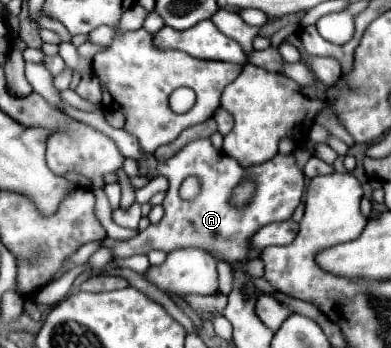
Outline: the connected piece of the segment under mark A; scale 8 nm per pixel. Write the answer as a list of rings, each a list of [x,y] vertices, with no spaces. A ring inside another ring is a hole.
[[[63,103],[63,111],[83,123],[93,125],[95,129],[103,131],[107,137],[111,137],[119,151],[125,157],[133,157],[147,165],[147,171],[151,177],[167,177],[169,179],[169,193],[165,195],[163,207],[165,217],[157,225],[149,225],[145,231],[139,231],[129,241],[115,241],[111,237],[105,237],[101,247],[107,247],[113,255],[113,259],[125,259],[133,255],[147,255],[153,249],[171,253],[181,247],[201,247],[209,251],[215,259],[229,259],[229,261],[243,261],[251,259],[251,235],[259,231],[263,225],[269,225],[273,221],[289,219],[295,211],[295,207],[301,201],[303,189],[305,189],[305,177],[301,169],[295,165],[295,159],[291,155],[275,155],[271,161],[253,165],[253,167],[241,167],[235,159],[227,157],[223,151],[217,151],[209,139],[195,139],[187,143],[181,151],[177,151],[171,159],[159,161],[155,155],[147,155],[141,147],[137,137],[127,133],[125,129],[115,129],[105,121],[103,109],[95,111],[81,111],[71,107],[69,103]],[[185,177],[197,177],[201,191],[193,201],[183,201],[179,197],[179,187]],[[253,181],[255,183],[255,195],[249,203],[235,207],[231,205],[233,189],[243,183]]]

